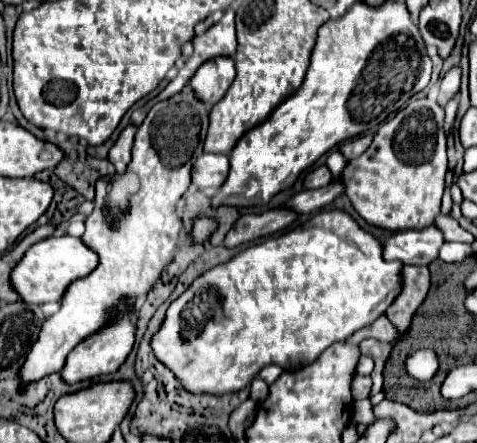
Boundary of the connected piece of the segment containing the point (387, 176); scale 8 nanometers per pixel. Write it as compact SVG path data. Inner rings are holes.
M415 99L405 115L397 113L377 131L371 147L359 159L347 161L341 173L345 195L367 223L391 231L419 229L433 223L441 207L447 173L447 137L443 123L445 109L435 99Z

